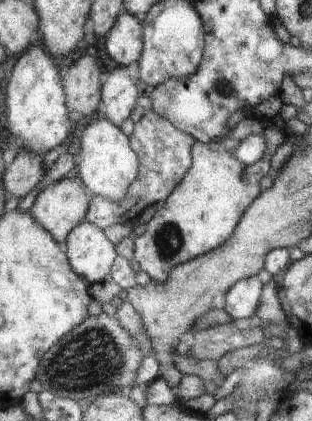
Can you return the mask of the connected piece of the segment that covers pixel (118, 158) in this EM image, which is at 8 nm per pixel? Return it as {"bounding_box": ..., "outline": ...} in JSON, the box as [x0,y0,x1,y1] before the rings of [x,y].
{"bounding_box":[77,116,140,202],"outline":[[[99,116],[97,120],[85,126],[81,146],[83,159],[77,162],[80,182],[88,187],[94,196],[103,196],[114,202],[121,201],[129,186],[137,180],[137,174],[140,172],[140,159],[132,149],[129,136],[110,119]]]}

